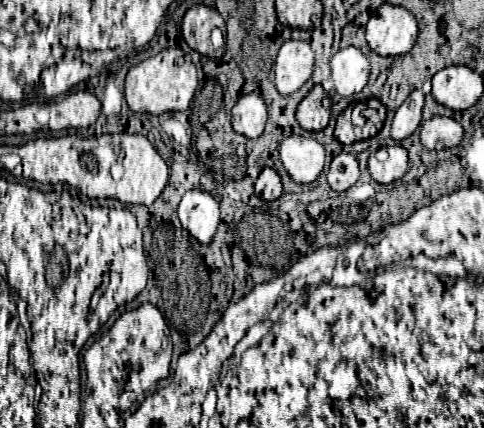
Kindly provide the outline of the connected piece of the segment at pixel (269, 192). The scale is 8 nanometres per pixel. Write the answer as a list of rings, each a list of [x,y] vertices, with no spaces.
[[[264,168],[254,184],[256,188],[256,196],[264,198],[264,200],[276,200],[282,196],[282,182],[280,176],[272,170],[272,168]]]

